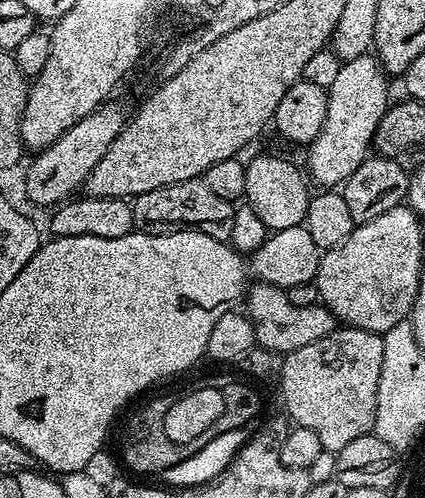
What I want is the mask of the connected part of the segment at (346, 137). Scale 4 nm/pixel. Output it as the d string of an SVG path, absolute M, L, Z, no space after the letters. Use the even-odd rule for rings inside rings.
M372 54L341 63L338 72L327 85L326 101L328 112L325 114L325 125L320 134L307 147L306 165L309 177L324 188L334 188L345 183L360 162L369 155L375 130L383 114L390 107L388 101L388 76L382 65ZM388 81L388 82L387 82ZM310 170L310 172L309 172Z

